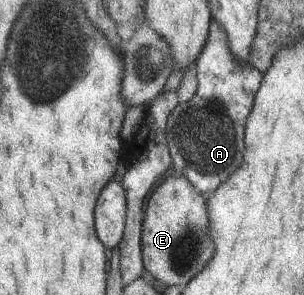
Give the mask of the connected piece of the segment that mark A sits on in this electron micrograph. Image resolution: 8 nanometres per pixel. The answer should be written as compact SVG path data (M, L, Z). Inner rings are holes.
M210 21L202 50L195 60L197 87L190 100L177 103L169 110L165 124L166 146L169 150L171 165L175 174L179 174L200 193L214 190L232 174L243 158L244 123L251 111L255 92L261 81L261 73L249 62L241 65L230 52L226 33L223 33L220 23Z

